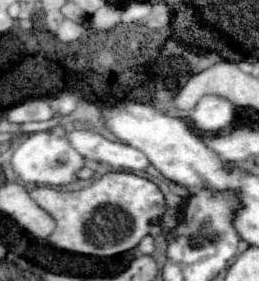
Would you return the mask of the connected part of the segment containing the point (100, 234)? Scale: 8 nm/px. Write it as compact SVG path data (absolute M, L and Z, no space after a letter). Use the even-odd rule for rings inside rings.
M108 173L96 179L92 187L80 191L34 187L30 189L30 197L54 217L56 231L48 241L62 251L112 257L134 249L146 235L158 237L162 233L166 199L158 185L134 173Z

